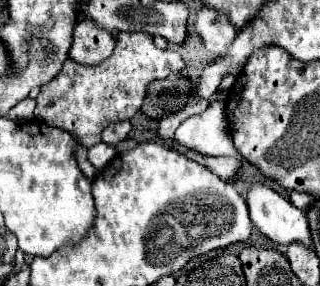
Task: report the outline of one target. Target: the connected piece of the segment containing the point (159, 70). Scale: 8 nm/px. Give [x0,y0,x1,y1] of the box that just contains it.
[35,33,185,149]

